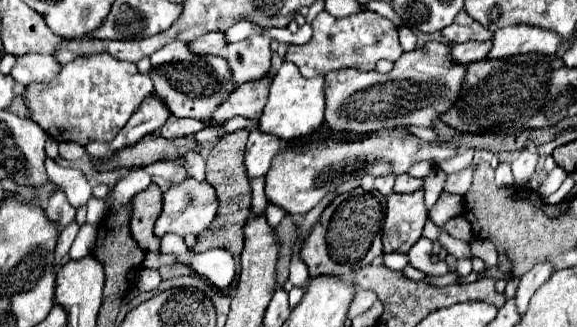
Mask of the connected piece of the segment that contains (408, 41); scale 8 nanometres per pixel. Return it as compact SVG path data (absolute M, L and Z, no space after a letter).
M400 27L400 43L404 51L412 51L416 47L416 35L408 27Z

